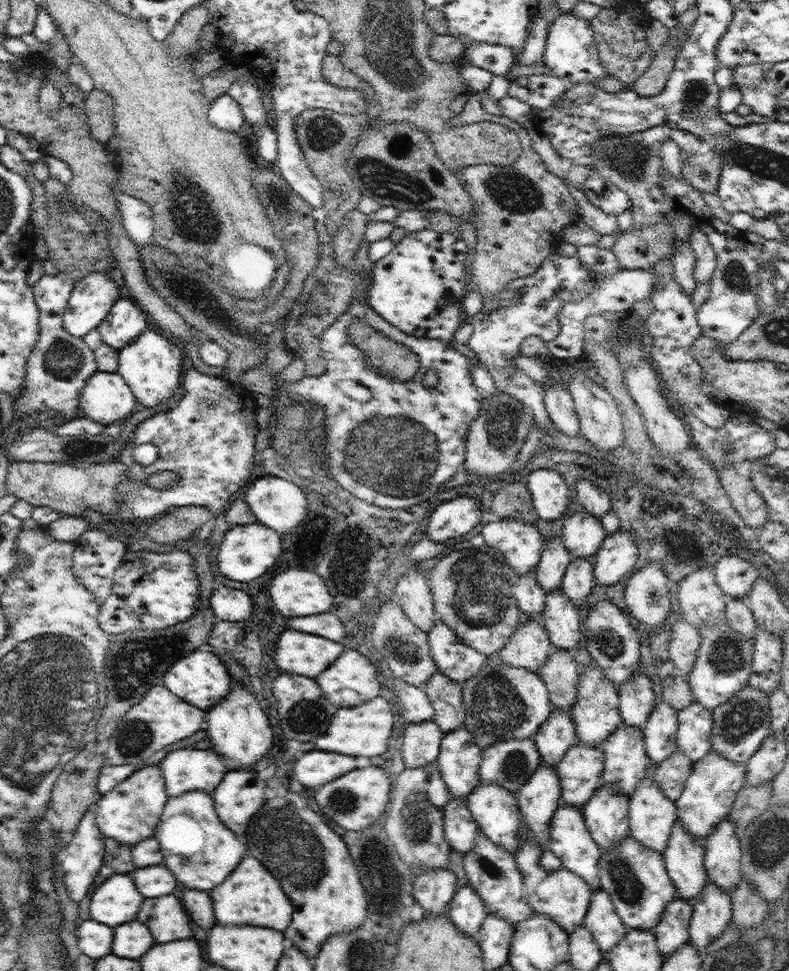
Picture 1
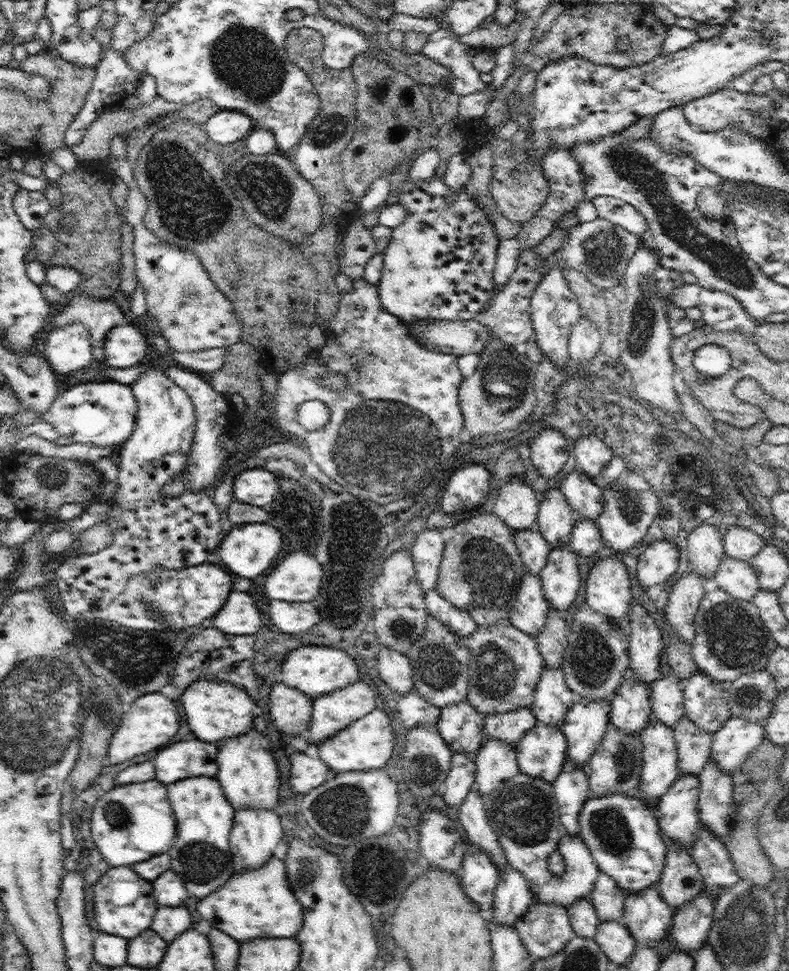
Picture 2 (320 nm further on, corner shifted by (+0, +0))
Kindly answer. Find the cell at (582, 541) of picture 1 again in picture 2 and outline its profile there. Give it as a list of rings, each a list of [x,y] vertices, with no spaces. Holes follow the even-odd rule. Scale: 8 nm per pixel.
[[[574,466],[561,483],[559,490],[573,508],[573,514],[596,523],[604,508],[603,490],[590,480],[590,476],[582,474],[580,468]]]

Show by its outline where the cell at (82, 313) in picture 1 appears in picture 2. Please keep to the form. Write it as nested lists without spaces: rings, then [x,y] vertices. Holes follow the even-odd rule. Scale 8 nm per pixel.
[[[81,322],[50,331],[44,347],[45,356],[54,372],[70,374],[93,362],[92,340]]]

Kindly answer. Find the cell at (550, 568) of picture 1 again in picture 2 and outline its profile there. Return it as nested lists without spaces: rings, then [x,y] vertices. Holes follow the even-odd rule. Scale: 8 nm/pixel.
[[[548,488],[544,500],[539,502],[536,527],[551,548],[568,543],[578,522],[573,512],[573,508],[558,488]]]

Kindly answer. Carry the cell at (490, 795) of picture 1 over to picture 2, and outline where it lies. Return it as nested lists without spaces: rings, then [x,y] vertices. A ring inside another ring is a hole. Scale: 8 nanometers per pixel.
[[[486,738],[484,746],[480,746],[475,759],[476,789],[484,798],[492,791],[498,790],[509,778],[519,772],[517,751],[506,741],[497,738]]]

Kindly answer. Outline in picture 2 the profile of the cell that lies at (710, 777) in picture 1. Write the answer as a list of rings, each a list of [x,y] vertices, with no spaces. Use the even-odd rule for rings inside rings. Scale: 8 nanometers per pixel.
[[[745,716],[729,719],[713,733],[711,758],[727,773],[739,778],[737,771],[752,751],[762,744],[765,725]]]

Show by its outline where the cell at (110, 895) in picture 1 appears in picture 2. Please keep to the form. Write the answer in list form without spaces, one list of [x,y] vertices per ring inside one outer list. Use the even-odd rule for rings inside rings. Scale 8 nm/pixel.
[[[131,866],[110,867],[98,878],[93,891],[94,914],[100,931],[130,940],[150,928],[154,912],[159,907],[156,906],[153,884],[134,872]]]

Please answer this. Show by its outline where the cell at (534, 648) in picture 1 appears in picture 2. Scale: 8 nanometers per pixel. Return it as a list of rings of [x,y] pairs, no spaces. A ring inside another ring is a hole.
[[[525,573],[520,583],[520,590],[516,594],[516,602],[512,604],[512,610],[509,614],[512,624],[518,630],[536,638],[543,629],[549,609],[550,606],[546,600],[546,596],[544,596],[544,590],[542,590],[541,576],[539,574]]]

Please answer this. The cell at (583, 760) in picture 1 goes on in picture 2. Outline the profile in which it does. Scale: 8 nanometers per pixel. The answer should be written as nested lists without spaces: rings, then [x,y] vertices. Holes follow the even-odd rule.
[[[581,697],[566,713],[561,729],[567,738],[568,760],[582,768],[591,759],[596,746],[611,722],[611,703]]]

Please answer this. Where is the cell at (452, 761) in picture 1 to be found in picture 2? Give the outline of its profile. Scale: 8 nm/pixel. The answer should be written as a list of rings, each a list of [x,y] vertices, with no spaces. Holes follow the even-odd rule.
[[[468,700],[440,709],[436,727],[453,753],[474,756],[484,746],[482,716]]]

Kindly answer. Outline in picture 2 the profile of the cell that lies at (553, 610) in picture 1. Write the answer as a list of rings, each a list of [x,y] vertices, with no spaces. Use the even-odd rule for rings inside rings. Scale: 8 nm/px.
[[[568,543],[551,548],[544,568],[539,572],[542,590],[550,608],[560,612],[574,609],[582,578],[578,555]]]

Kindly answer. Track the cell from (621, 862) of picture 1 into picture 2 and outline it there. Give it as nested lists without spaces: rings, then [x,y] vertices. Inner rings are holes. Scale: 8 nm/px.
[[[627,794],[591,796],[580,811],[580,836],[599,869],[612,877],[628,895],[656,884],[664,870],[668,844],[655,815],[639,798]]]

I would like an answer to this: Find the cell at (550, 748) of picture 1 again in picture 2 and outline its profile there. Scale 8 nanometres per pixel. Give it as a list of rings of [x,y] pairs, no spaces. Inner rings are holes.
[[[546,667],[536,683],[530,707],[538,723],[561,727],[568,709],[581,697],[570,690],[561,668]]]

